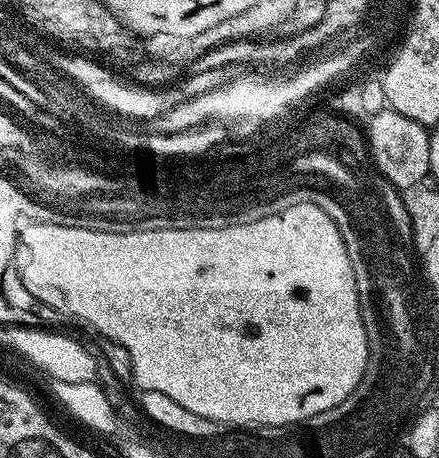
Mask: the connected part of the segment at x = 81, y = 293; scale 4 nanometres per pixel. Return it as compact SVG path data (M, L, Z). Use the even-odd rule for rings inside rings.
M291 202L283 212L261 218L247 225L225 226L224 229L147 229L140 232L115 233L108 230L69 227L48 232L24 233L21 253L22 280L40 292L47 300L62 300L79 316L87 316L99 324L103 332L111 332L115 340L123 340L123 349L135 360L139 388L155 388L173 398L173 402L201 414L201 418L215 420L220 426L281 426L300 424L322 411L332 410L361 382L367 369L367 336L362 324L357 282L345 242L327 208L318 203L297 205Z

